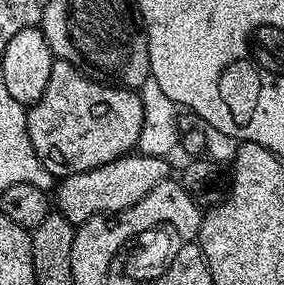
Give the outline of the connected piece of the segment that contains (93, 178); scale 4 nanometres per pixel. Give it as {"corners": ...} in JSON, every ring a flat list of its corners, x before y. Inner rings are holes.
{"corners":[[128,154,118,156,113,162,100,168,62,177,53,192,54,207,68,222,76,226,94,216,120,212,133,206,133,202,141,202,141,198,145,198,145,194,149,194,153,186,168,180,172,172,167,163,168,161,161,157]]}

